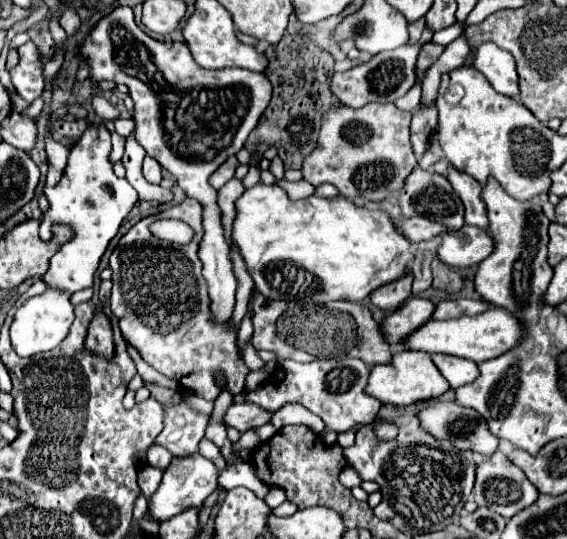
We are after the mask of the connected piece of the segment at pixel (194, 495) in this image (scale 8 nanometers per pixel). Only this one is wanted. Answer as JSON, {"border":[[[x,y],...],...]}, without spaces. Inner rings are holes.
{"border":[[[193,453],[187,457],[173,457],[157,493],[151,499],[151,505],[147,511],[149,519],[159,523],[159,521],[165,521],[165,519],[177,515],[179,511],[183,511],[187,507],[199,507],[203,503],[203,499],[217,489],[217,485],[219,485],[217,477],[219,477],[217,465],[199,453]]]}

